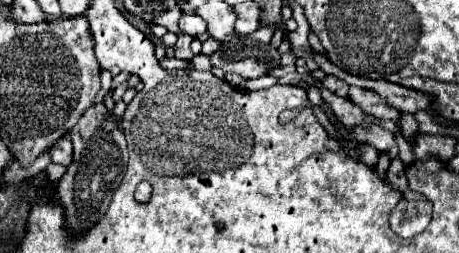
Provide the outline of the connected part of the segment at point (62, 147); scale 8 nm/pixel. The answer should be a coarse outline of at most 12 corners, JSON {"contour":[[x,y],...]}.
{"contour":[[67,137],[59,139],[51,149],[51,161],[69,165],[73,145]]}

